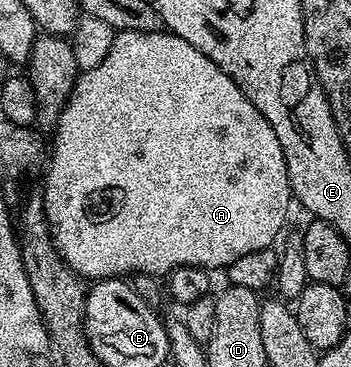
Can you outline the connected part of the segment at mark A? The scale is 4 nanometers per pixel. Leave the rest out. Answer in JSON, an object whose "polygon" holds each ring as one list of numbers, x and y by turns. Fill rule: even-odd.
{"polygon":[[163,29,154,32,119,31,102,64,98,64,98,68,83,71,77,77,76,86,68,103,62,108,52,136,52,163,48,166,42,189,44,215,56,250,64,258,65,264,85,280,124,278,135,274,167,276,179,266,201,266,209,272,215,272,219,266,220,269,226,268,234,264,238,256,246,256,246,252,269,249,284,226,288,205,294,202,286,172,286,156,266,116,262,116,262,112,250,104,242,88,238,88,238,84,234,84,234,80,230,80,230,76,226,76,226,72,222,72,214,60,198,52,194,44,186,44,186,40,177,34]]}

